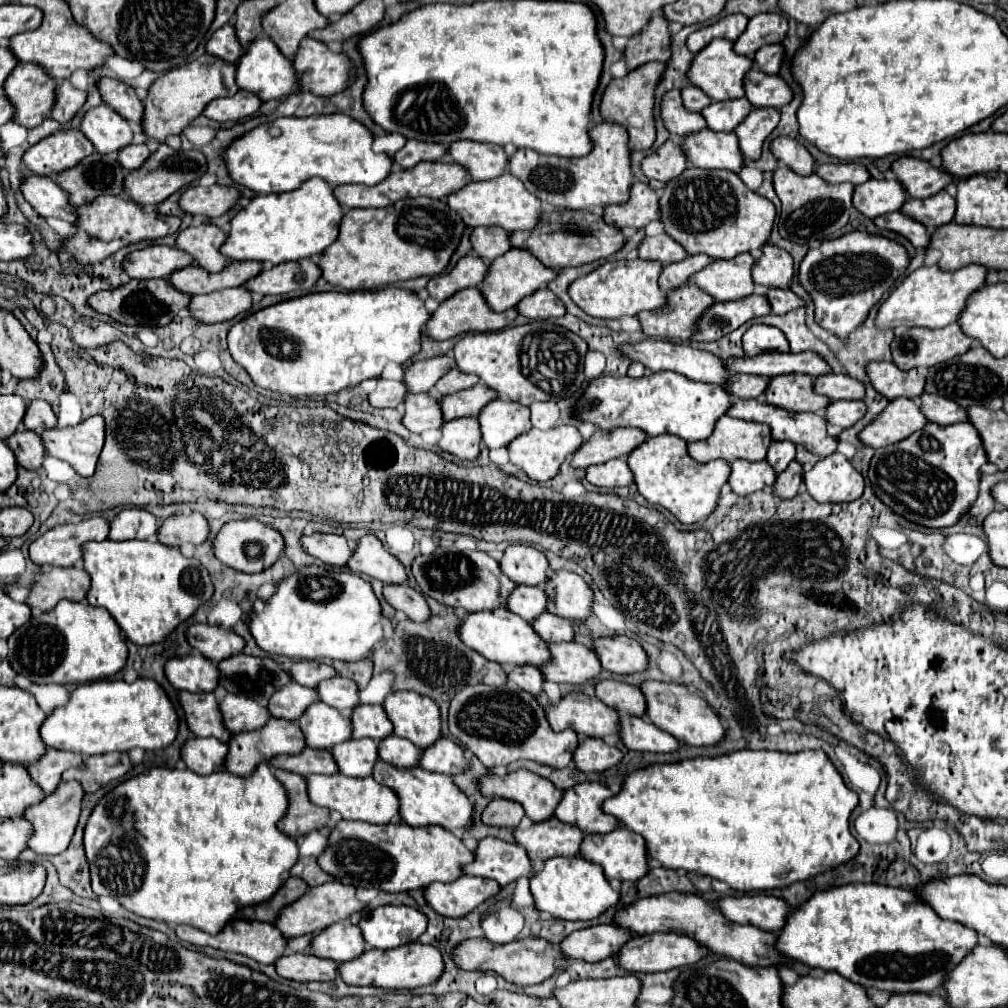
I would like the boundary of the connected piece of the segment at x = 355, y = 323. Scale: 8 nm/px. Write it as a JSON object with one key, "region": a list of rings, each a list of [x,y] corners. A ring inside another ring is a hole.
{"region":[[[385,287],[377,291],[309,293],[249,315],[231,327],[227,339],[233,359],[259,387],[291,397],[323,397],[339,393],[349,385],[359,385],[365,379],[379,377],[389,361],[405,365],[421,351],[421,331],[429,317],[431,313],[425,309],[423,299],[409,289]]]}

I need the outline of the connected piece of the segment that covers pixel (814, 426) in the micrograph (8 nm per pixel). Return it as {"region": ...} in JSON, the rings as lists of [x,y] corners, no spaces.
{"region":[[[735,399],[733,407],[729,409],[727,415],[737,417],[737,419],[745,419],[745,421],[767,423],[771,427],[771,435],[773,435],[775,441],[793,441],[793,443],[799,443],[799,445],[803,445],[805,449],[809,449],[811,453],[815,453],[819,457],[827,457],[827,455],[837,451],[839,439],[831,437],[827,433],[827,421],[825,421],[825,417],[821,413],[791,413],[787,409],[763,403],[759,399],[747,399],[747,401],[745,399]]]}

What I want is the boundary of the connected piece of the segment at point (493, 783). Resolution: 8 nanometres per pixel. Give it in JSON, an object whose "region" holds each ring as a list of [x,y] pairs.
{"region":[[[519,769],[515,773],[483,775],[483,777],[479,777],[479,791],[481,791],[483,797],[489,797],[489,799],[503,797],[503,799],[509,799],[509,801],[517,801],[525,809],[525,815],[535,823],[551,817],[559,799],[561,799],[561,793],[551,785],[551,781],[547,781],[545,777],[539,777],[535,773],[527,773],[527,769]]]}

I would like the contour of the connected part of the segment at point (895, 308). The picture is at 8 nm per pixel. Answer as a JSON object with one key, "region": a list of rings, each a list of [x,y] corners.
{"region":[[[923,265],[917,271],[913,271],[909,277],[903,279],[903,283],[887,297],[887,301],[881,305],[875,323],[881,329],[895,329],[899,325],[905,327],[929,327],[939,329],[947,327],[957,321],[957,317],[963,313],[963,307],[967,305],[967,299],[971,293],[979,291],[985,285],[987,267],[981,265],[967,265],[959,271],[943,271],[937,265]]]}

